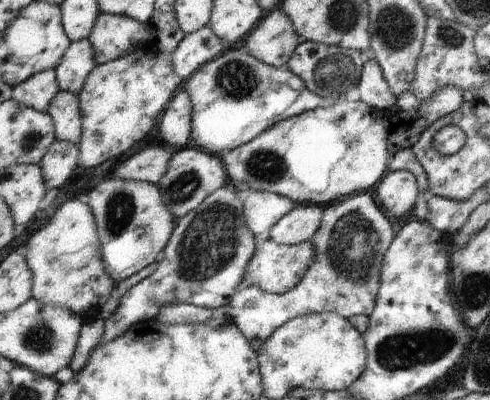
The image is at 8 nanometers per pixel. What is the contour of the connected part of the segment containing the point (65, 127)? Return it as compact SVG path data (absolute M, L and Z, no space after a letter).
M59 89L46 112L50 114L54 124L55 139L79 145L83 118L79 108L79 96Z

